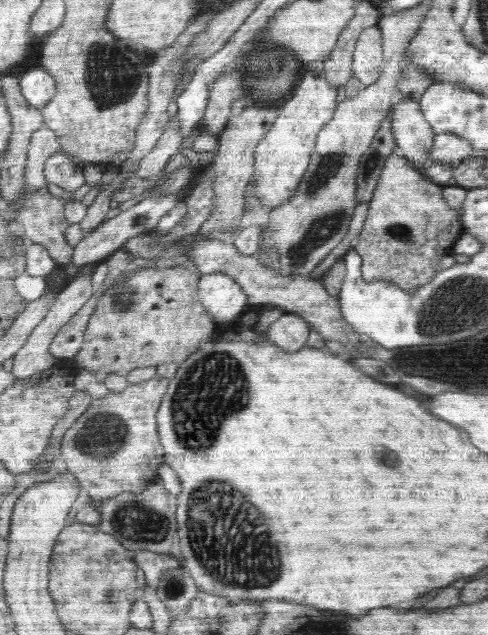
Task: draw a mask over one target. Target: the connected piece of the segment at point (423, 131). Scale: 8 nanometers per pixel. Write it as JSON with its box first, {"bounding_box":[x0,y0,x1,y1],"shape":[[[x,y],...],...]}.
{"bounding_box":[391,97,436,171],"shape":[[[409,97],[398,98],[392,107],[391,130],[398,152],[417,170],[424,171],[432,164],[429,151],[436,133],[423,115],[419,103]]]}

